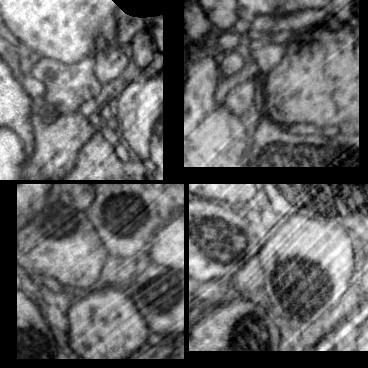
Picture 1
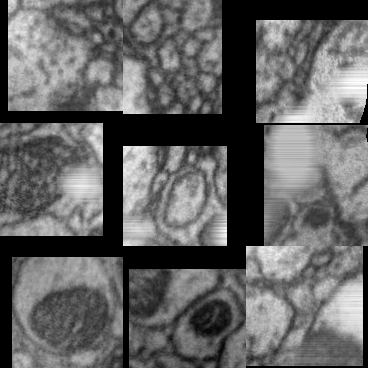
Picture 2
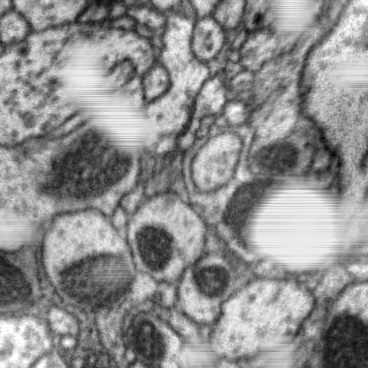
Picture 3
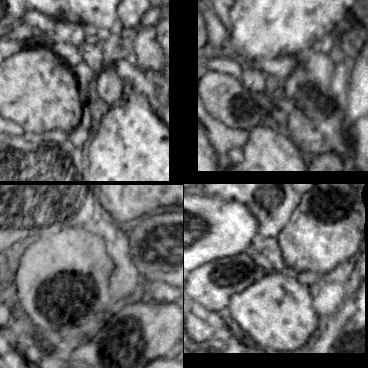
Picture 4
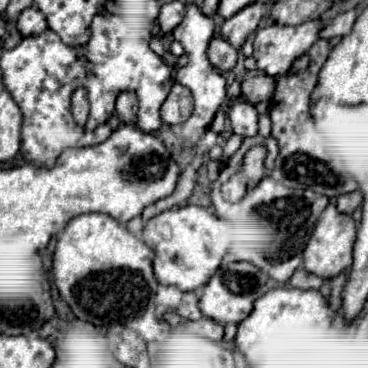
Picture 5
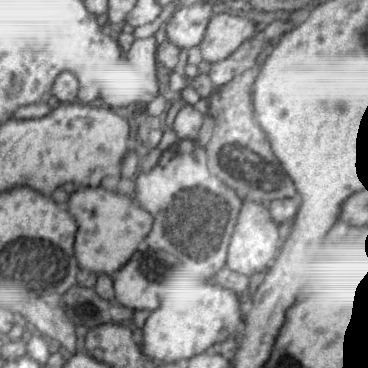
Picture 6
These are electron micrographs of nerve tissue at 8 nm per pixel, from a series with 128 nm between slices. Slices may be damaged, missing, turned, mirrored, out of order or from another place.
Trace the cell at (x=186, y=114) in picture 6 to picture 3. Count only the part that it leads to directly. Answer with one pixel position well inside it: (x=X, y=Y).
(x=210, y=99)

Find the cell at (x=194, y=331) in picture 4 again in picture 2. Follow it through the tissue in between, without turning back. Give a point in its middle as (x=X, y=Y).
(x=180, y=367)

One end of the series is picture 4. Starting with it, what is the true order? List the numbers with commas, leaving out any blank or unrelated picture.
4, 1, 2, 3, 5, 6

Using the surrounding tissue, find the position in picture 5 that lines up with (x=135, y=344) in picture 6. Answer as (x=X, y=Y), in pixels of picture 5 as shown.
(x=217, y=361)

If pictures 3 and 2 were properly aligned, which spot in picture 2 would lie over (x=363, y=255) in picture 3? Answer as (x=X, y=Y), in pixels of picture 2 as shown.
(x=332, y=264)

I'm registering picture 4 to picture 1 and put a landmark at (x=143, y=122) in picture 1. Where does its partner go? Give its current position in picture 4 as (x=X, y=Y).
(x=212, y=110)

